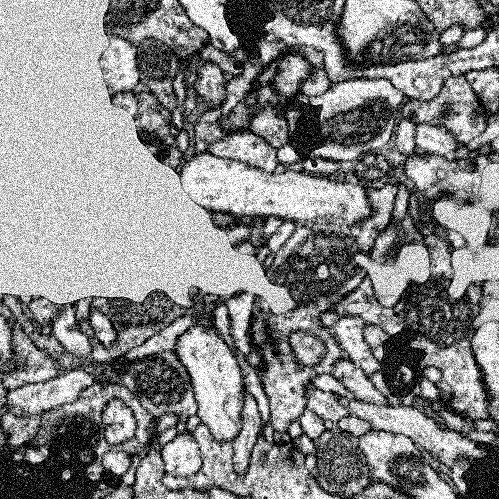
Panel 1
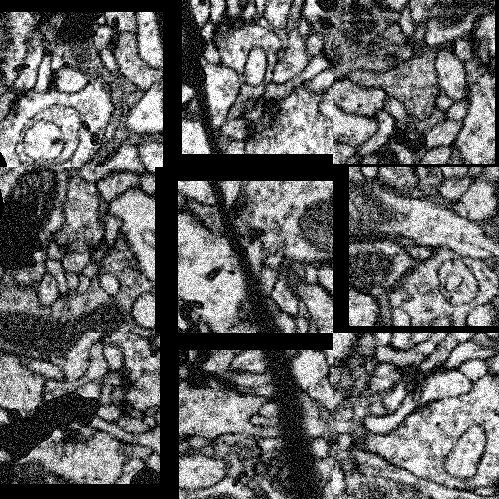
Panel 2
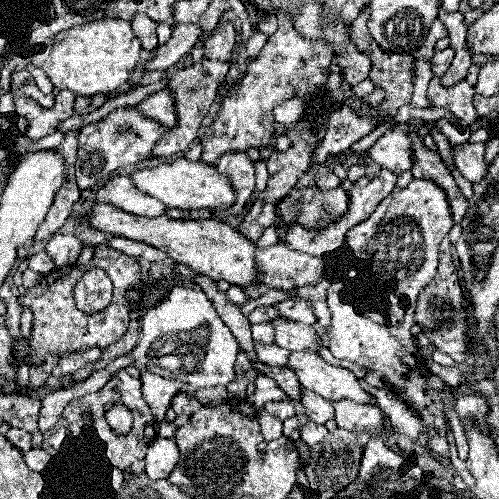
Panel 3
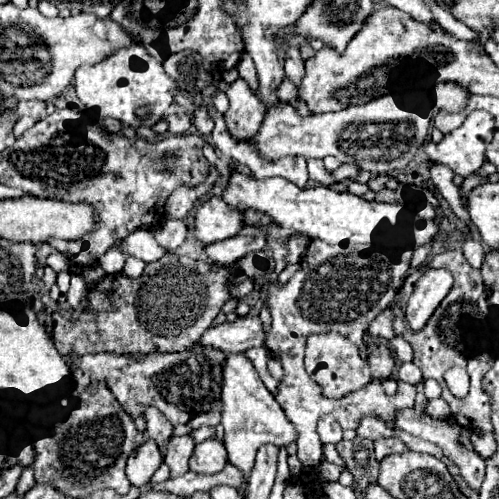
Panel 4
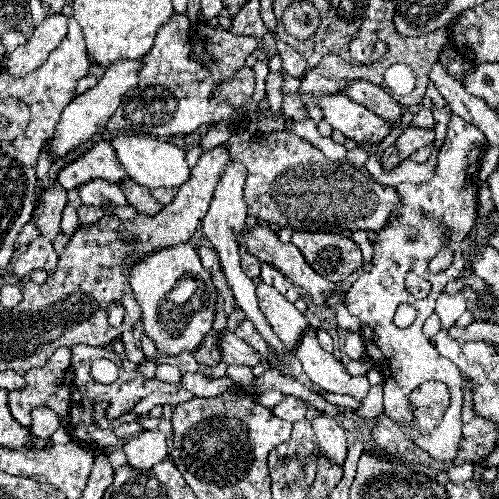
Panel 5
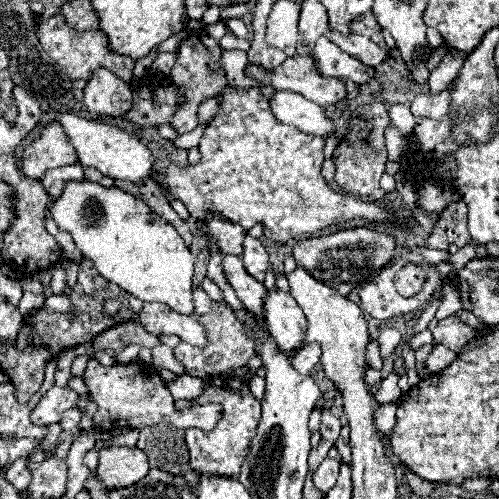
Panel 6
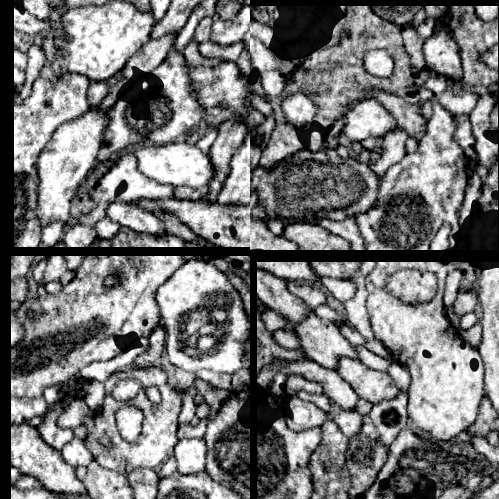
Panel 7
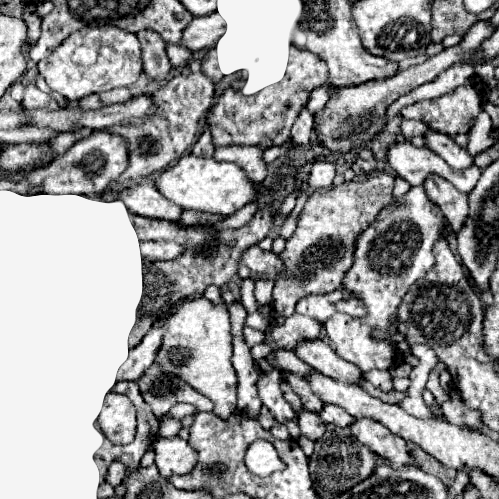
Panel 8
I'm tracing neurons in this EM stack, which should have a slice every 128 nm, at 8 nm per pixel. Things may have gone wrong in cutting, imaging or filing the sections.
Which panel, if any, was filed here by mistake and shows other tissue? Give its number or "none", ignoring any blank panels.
none

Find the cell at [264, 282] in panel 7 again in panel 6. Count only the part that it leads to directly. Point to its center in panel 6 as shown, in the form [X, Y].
[230, 236]

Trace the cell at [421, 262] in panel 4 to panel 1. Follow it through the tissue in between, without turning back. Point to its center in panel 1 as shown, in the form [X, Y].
[402, 202]

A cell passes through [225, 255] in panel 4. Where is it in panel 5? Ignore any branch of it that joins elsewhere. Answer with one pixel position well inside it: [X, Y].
[96, 193]

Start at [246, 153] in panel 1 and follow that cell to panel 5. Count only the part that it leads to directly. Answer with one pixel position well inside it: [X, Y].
[225, 220]

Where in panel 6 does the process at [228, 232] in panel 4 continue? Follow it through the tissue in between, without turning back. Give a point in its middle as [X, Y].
[52, 151]

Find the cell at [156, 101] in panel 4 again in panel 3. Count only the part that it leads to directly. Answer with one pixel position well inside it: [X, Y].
[97, 58]

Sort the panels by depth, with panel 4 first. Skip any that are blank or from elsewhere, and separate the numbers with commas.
4, 1, 8, 3, 7, 5, 2, 6

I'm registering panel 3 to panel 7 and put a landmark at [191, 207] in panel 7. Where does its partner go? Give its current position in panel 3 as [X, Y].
[168, 225]

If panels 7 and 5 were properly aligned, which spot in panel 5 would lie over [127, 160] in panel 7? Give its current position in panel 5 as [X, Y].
[120, 156]

